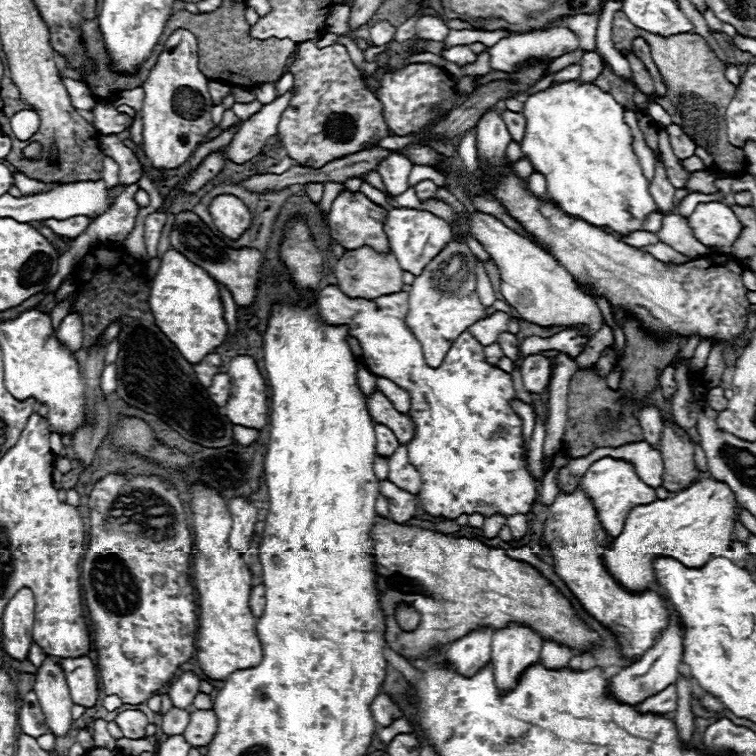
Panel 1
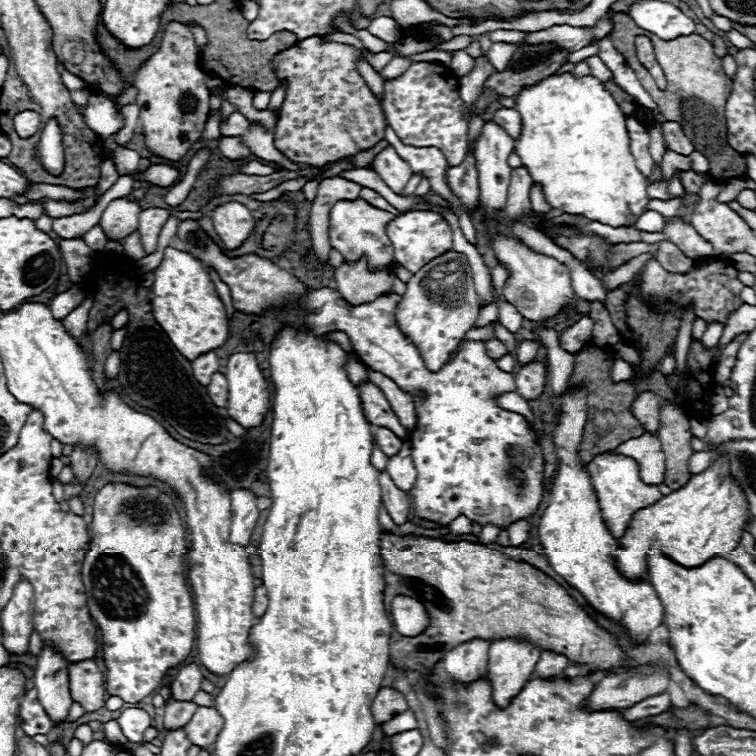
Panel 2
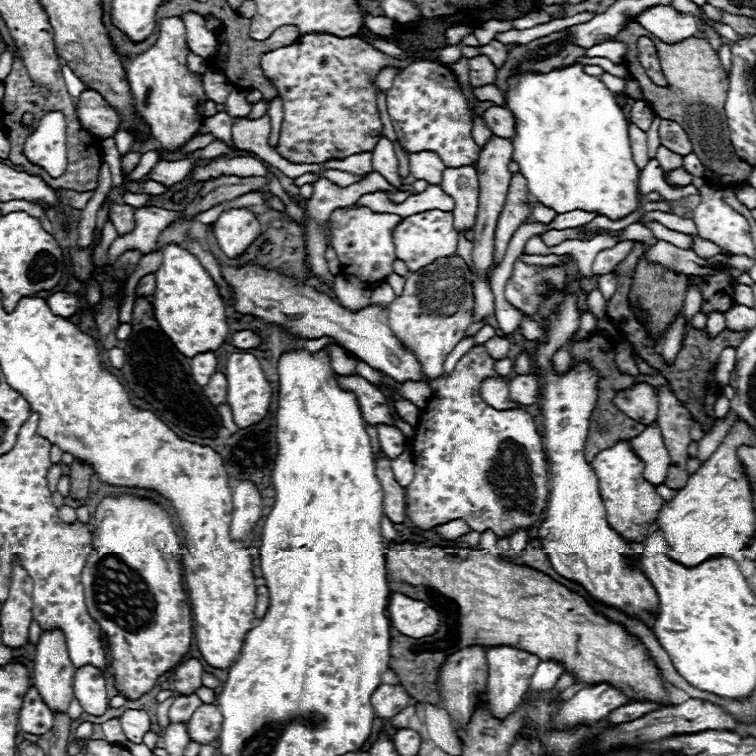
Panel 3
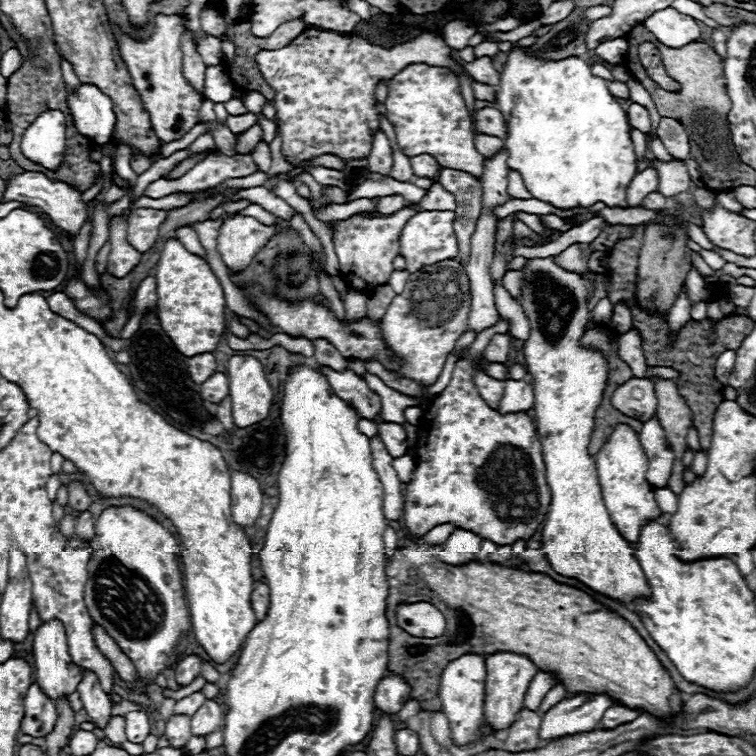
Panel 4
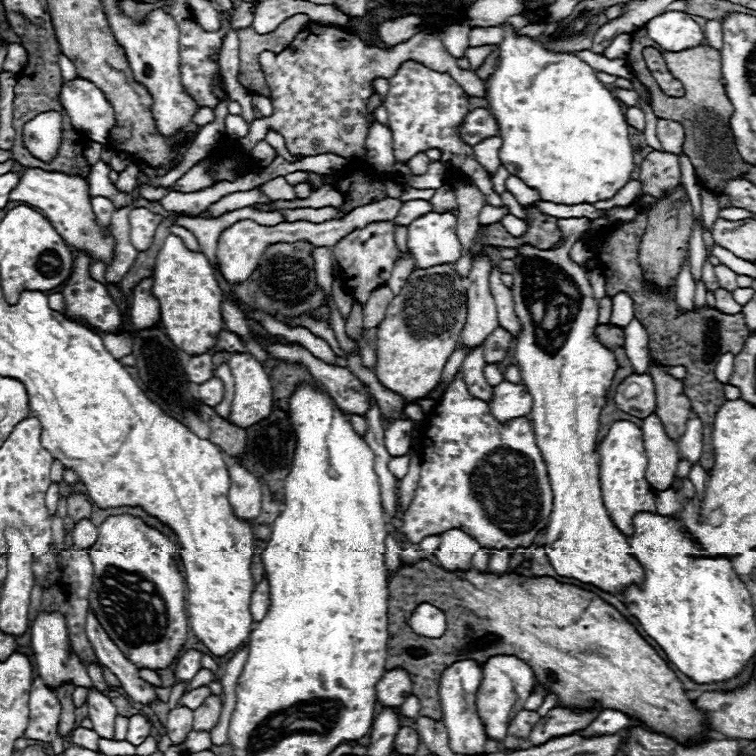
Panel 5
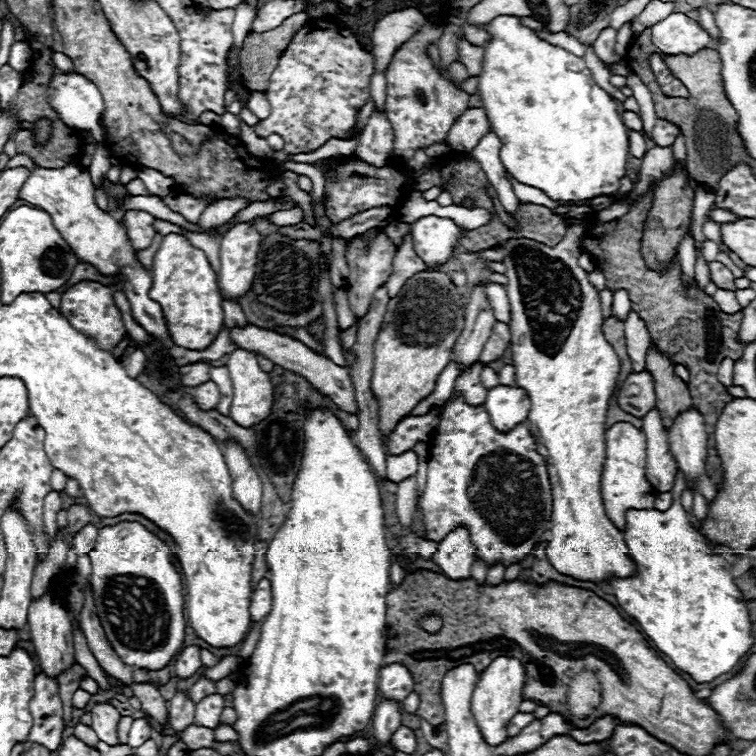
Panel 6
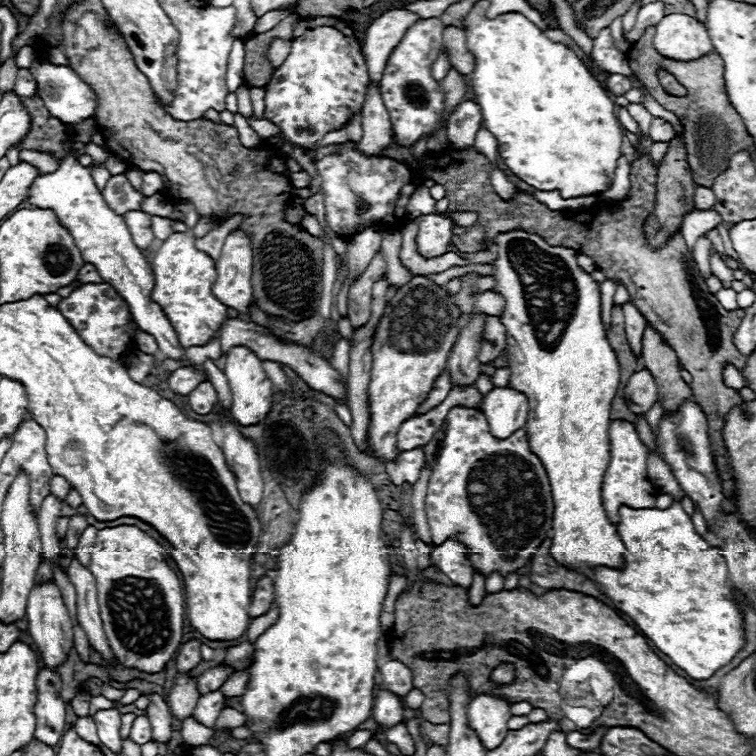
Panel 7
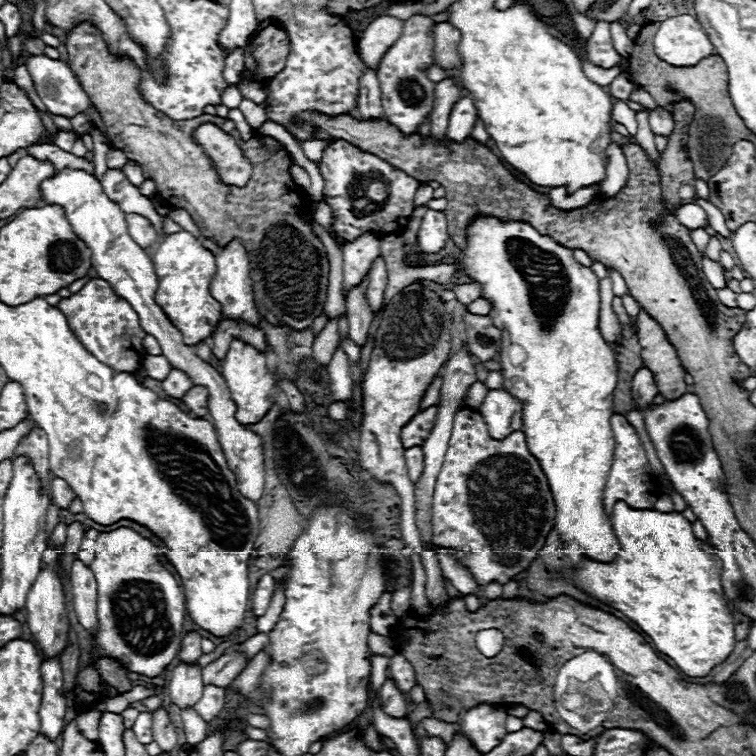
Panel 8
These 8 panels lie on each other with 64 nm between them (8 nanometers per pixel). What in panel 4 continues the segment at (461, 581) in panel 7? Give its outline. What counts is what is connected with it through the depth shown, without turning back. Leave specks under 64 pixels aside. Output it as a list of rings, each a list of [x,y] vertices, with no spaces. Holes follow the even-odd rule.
[[[456,528],[448,536],[448,540],[440,546],[440,550],[436,550],[436,556],[446,564],[454,564],[454,566],[468,564],[480,552],[480,544],[482,540],[478,536]]]

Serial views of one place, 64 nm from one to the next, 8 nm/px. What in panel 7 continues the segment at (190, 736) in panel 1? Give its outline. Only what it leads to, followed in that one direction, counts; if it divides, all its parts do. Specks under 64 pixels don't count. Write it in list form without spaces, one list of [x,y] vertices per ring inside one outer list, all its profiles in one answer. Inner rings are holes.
[[[212,690],[212,692],[204,694],[204,696],[198,700],[196,708],[194,708],[196,720],[202,722],[204,726],[212,728],[212,726],[216,724],[218,716],[220,716],[220,712],[224,710],[224,700],[226,700],[226,698],[224,698],[224,694],[222,694],[220,690]]]

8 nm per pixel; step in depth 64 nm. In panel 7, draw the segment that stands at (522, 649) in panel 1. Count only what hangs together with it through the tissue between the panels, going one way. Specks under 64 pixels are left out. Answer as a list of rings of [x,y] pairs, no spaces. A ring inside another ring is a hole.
[[[498,666],[492,672],[492,680],[500,682],[500,684],[510,684],[514,680],[514,668],[510,668],[510,666]],[[476,696],[468,704],[470,728],[478,734],[486,750],[496,748],[506,738],[506,722],[510,720],[510,704],[494,696]]]

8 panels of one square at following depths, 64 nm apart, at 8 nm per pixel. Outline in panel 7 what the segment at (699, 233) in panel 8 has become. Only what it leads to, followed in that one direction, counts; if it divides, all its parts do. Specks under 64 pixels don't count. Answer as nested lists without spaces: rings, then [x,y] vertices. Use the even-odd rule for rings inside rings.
[[[704,234],[696,240],[696,246],[694,246],[694,260],[698,264],[698,270],[704,274],[704,278],[708,278],[708,274],[710,274],[710,262],[708,262],[710,246],[712,246],[712,242]]]

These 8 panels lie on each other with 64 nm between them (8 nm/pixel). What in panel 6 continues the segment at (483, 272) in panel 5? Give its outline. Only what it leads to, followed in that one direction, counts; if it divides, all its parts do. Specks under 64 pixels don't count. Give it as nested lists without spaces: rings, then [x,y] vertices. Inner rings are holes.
[[[484,286],[474,288],[474,292],[470,294],[470,302],[466,306],[464,328],[452,348],[452,360],[458,364],[460,372],[470,368],[478,360],[490,336],[490,328],[494,326],[494,320],[496,320],[494,312],[486,302]]]

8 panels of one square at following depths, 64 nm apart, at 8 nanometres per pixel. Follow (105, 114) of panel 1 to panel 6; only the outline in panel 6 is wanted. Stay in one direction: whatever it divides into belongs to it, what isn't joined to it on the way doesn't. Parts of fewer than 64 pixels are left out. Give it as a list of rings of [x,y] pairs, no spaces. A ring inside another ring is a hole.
[[[56,70],[54,72],[54,78],[50,80],[50,92],[48,92],[48,104],[56,110],[58,118],[64,122],[64,124],[70,124],[72,128],[78,128],[78,130],[90,130],[94,140],[96,142],[104,142],[104,126],[102,126],[102,112],[104,112],[104,100],[98,92],[98,88],[86,80],[84,76],[76,74],[76,72],[60,72]]]

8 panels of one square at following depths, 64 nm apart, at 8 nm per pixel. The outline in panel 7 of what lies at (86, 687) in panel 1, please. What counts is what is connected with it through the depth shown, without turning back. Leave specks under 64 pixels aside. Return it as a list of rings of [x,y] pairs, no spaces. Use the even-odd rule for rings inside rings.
[[[98,710],[94,714],[94,722],[98,724],[98,738],[100,744],[104,744],[112,752],[122,752],[122,738],[120,738],[120,712],[110,710]]]

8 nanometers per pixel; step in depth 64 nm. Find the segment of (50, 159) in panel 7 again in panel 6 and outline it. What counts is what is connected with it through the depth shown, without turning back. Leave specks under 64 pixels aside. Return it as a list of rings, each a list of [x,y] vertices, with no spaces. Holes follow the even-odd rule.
[[[18,154],[18,156],[14,156],[14,158],[6,164],[6,168],[18,168],[18,166],[26,166],[26,168],[30,168],[30,170],[38,168],[38,164],[34,164],[32,158],[26,156],[26,154]]]

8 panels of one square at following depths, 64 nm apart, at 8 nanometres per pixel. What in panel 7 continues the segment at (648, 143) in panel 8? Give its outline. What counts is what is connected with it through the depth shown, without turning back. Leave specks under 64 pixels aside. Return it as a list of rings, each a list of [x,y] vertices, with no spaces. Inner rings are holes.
[[[630,104],[630,106],[626,106],[628,108],[628,112],[634,116],[634,120],[638,120],[638,126],[640,126],[640,136],[642,138],[648,138],[648,132],[650,132],[650,122],[652,122],[652,114],[644,108],[644,106],[640,106],[640,104]]]

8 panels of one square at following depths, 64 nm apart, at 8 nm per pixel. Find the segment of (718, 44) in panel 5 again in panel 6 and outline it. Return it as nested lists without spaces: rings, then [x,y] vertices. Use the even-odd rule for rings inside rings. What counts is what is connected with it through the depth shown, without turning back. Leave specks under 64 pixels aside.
[[[700,8],[698,12],[700,12],[700,20],[698,22],[702,24],[702,28],[706,28],[706,32],[710,32],[712,40],[718,40],[718,28],[714,24],[714,14],[710,12],[710,8]]]

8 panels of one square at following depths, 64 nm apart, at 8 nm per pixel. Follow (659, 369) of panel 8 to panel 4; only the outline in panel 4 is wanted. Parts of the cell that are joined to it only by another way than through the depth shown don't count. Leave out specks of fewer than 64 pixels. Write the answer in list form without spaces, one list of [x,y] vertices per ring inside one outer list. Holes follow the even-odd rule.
[[[654,378],[654,388],[656,388],[656,398],[658,398],[656,418],[660,420],[666,432],[666,440],[674,448],[674,454],[676,454],[672,476],[668,480],[668,488],[680,494],[684,490],[682,454],[686,450],[686,432],[692,426],[692,412],[686,400],[678,394],[678,386],[674,380]]]

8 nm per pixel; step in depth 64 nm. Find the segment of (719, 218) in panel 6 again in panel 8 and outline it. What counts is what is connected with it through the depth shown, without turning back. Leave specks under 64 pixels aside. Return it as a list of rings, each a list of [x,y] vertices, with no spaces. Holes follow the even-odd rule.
[[[684,204],[676,208],[676,220],[686,228],[704,228],[708,224],[706,212],[696,204]]]

